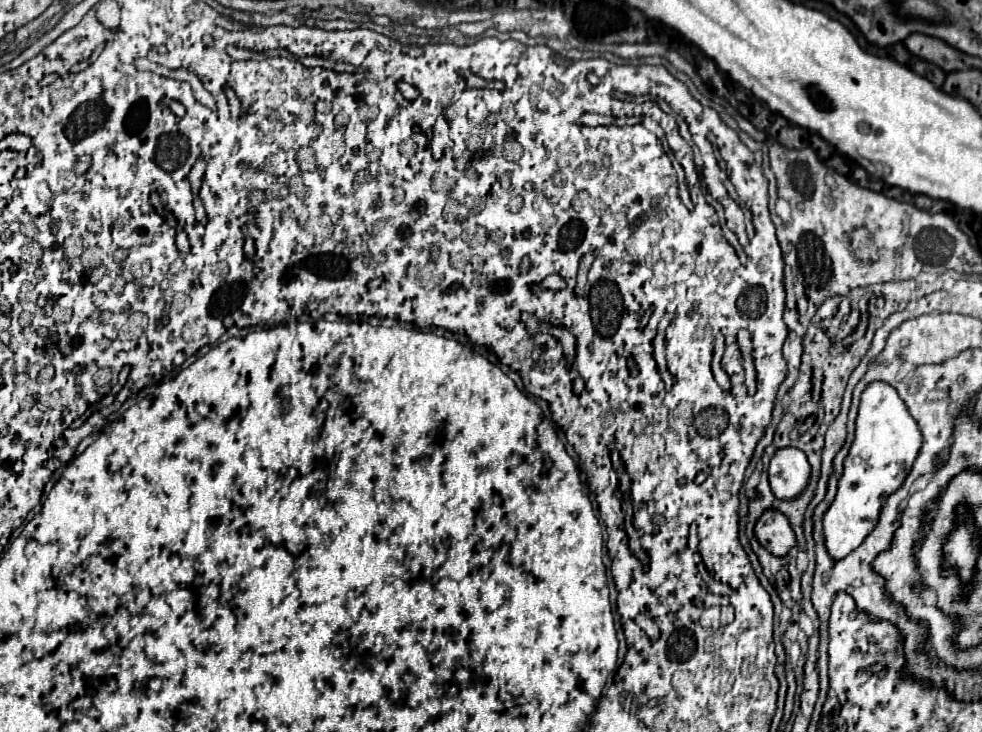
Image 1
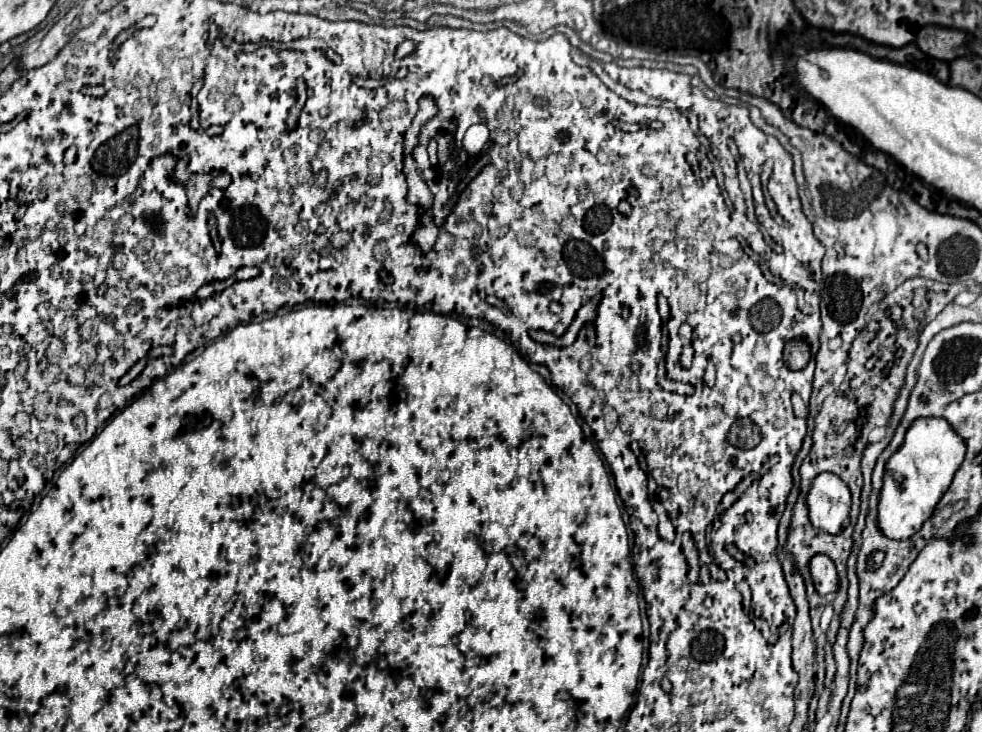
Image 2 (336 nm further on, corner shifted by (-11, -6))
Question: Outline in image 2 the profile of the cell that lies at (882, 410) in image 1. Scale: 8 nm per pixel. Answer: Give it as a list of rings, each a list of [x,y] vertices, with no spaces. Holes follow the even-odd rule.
[[[941,417],[917,419],[903,441],[903,447],[887,461],[879,499],[879,527],[889,539],[909,539],[933,515],[935,505],[949,489],[955,471],[965,457],[965,441]]]

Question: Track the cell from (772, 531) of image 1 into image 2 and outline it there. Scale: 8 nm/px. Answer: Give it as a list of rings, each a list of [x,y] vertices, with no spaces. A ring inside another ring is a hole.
[[[817,555],[811,559],[809,567],[811,567],[811,577],[819,595],[825,597],[829,593],[837,593],[837,569],[833,561],[829,561],[829,557]]]

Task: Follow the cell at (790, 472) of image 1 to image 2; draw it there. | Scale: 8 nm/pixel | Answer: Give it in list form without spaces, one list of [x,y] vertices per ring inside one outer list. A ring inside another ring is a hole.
[[[821,473],[813,481],[807,497],[809,519],[813,527],[837,535],[849,519],[851,493],[849,487],[833,473]]]

